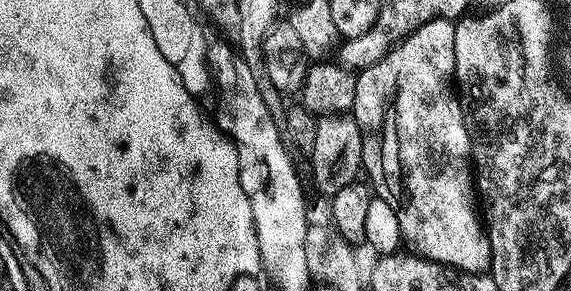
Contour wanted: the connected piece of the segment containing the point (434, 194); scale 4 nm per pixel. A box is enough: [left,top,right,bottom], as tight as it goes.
[351,17,492,275]

